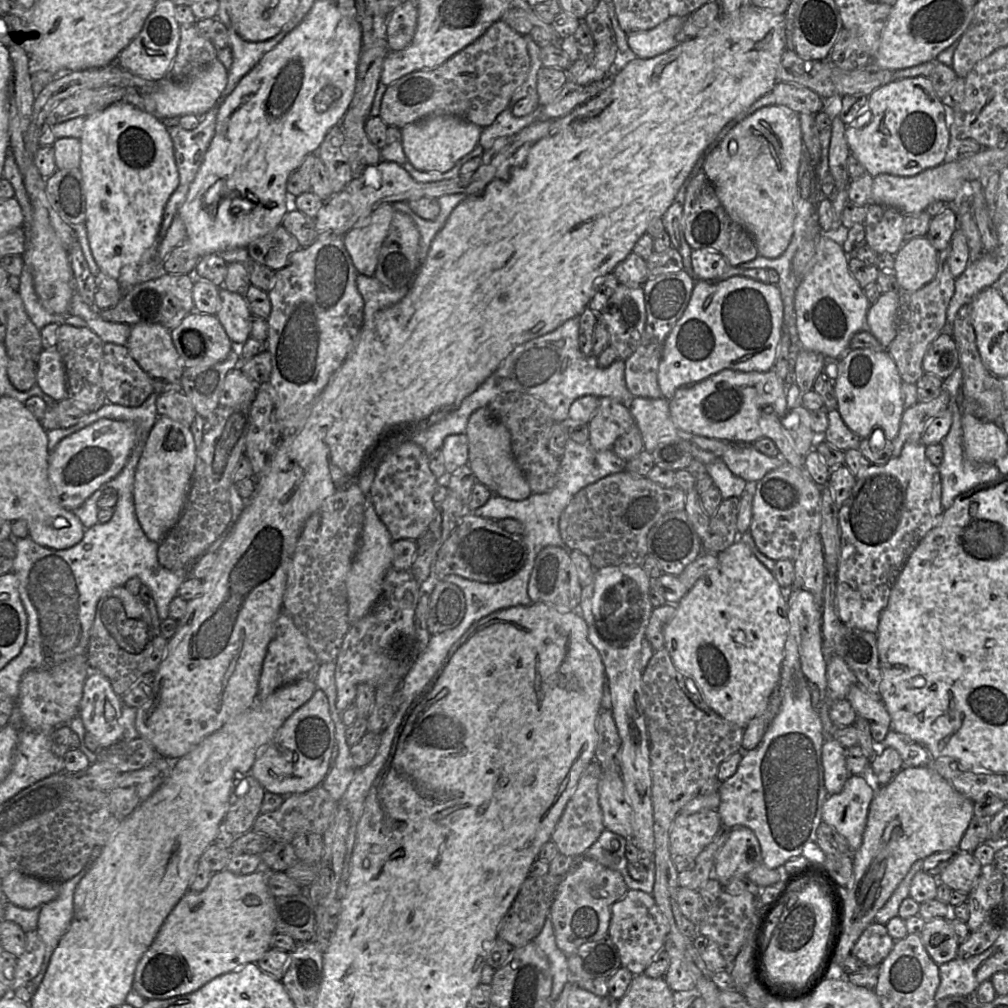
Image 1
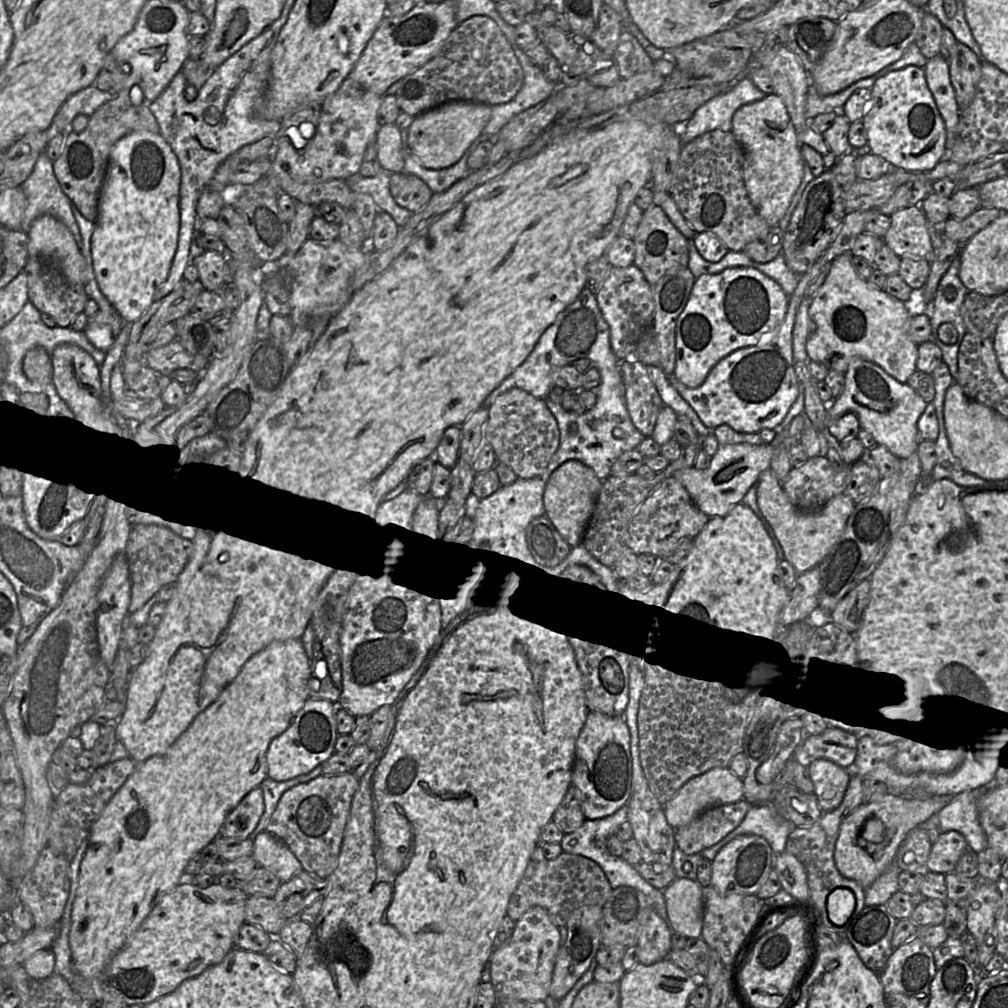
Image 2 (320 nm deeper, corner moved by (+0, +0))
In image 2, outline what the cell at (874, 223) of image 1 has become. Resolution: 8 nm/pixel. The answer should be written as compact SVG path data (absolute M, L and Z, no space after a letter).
M917 205L900 209L890 216L891 224L882 238L900 258L933 261L934 248L927 229L927 219Z

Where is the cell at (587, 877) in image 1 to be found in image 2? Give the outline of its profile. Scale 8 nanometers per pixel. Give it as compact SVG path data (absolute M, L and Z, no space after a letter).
M583 906L573 912L566 923L567 938L560 946L550 986L550 995L556 1001L562 1000L578 979L587 971L601 947L601 919L603 907Z

